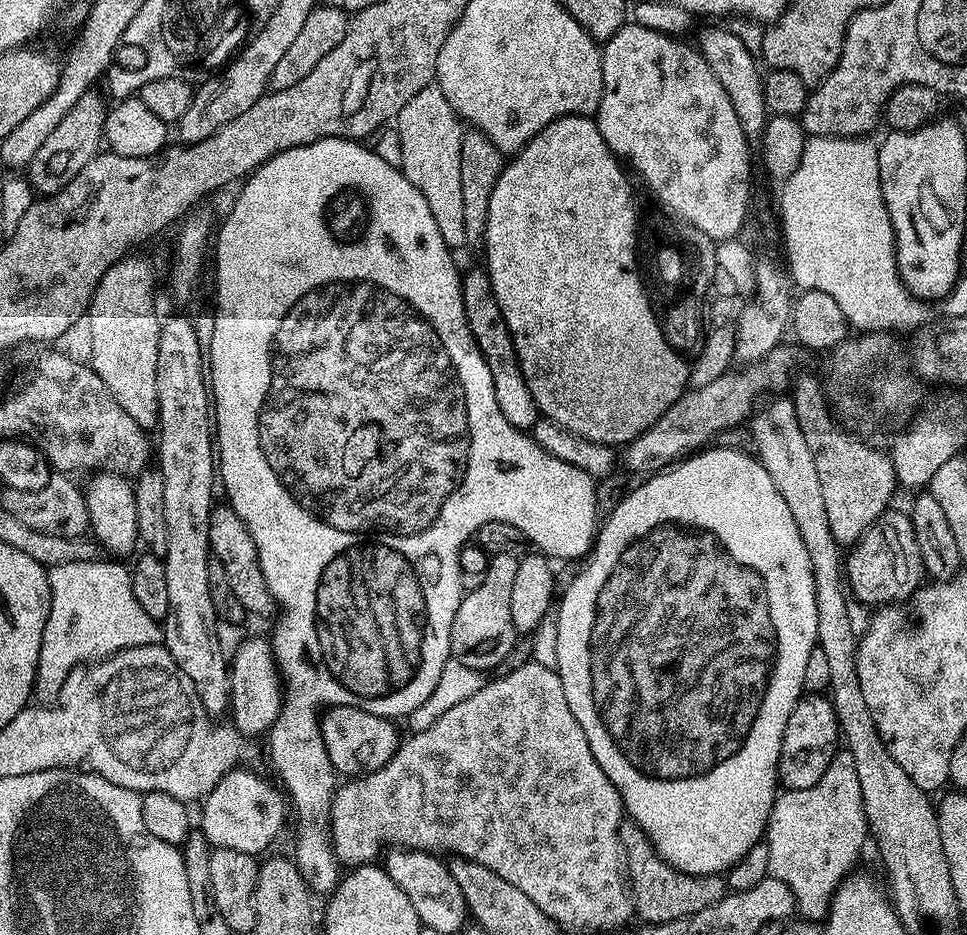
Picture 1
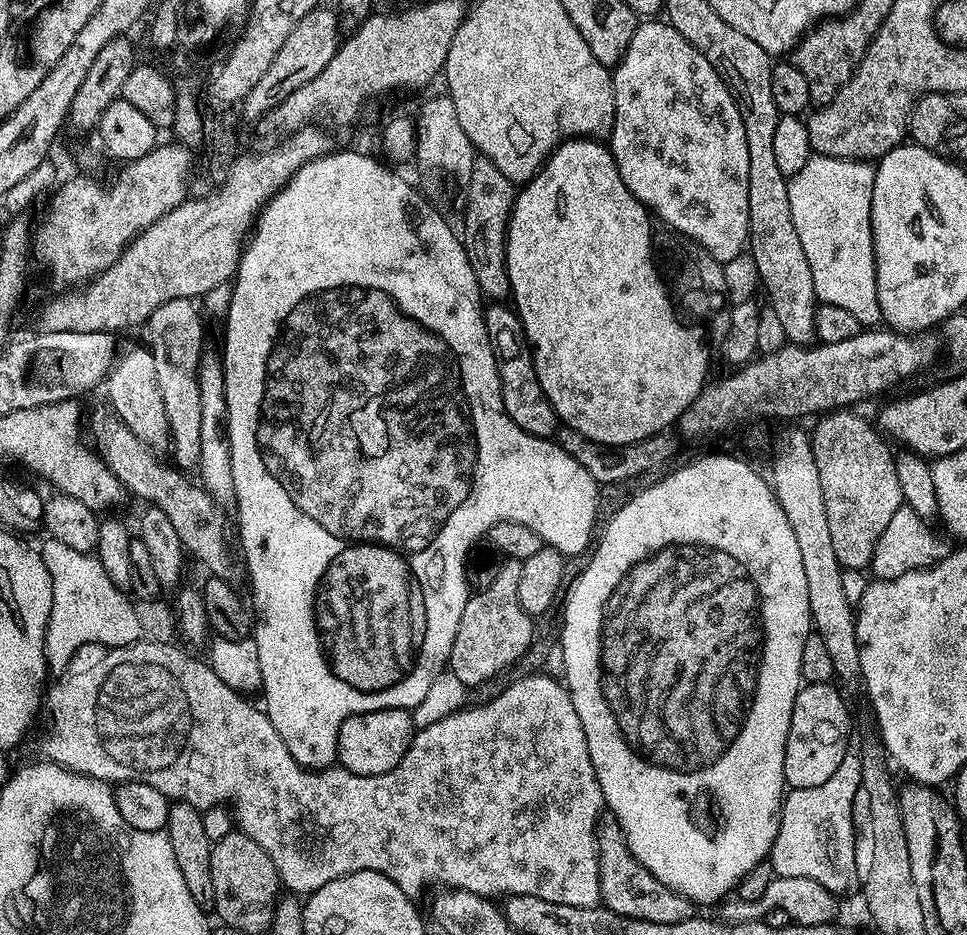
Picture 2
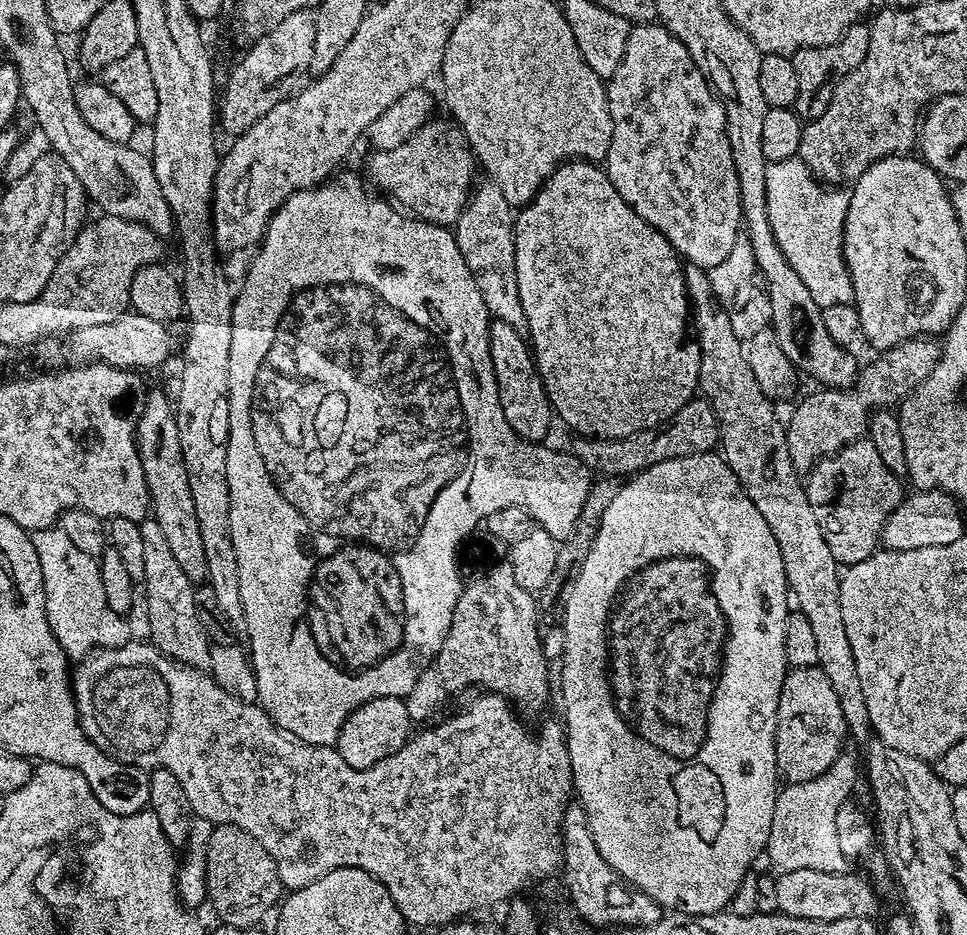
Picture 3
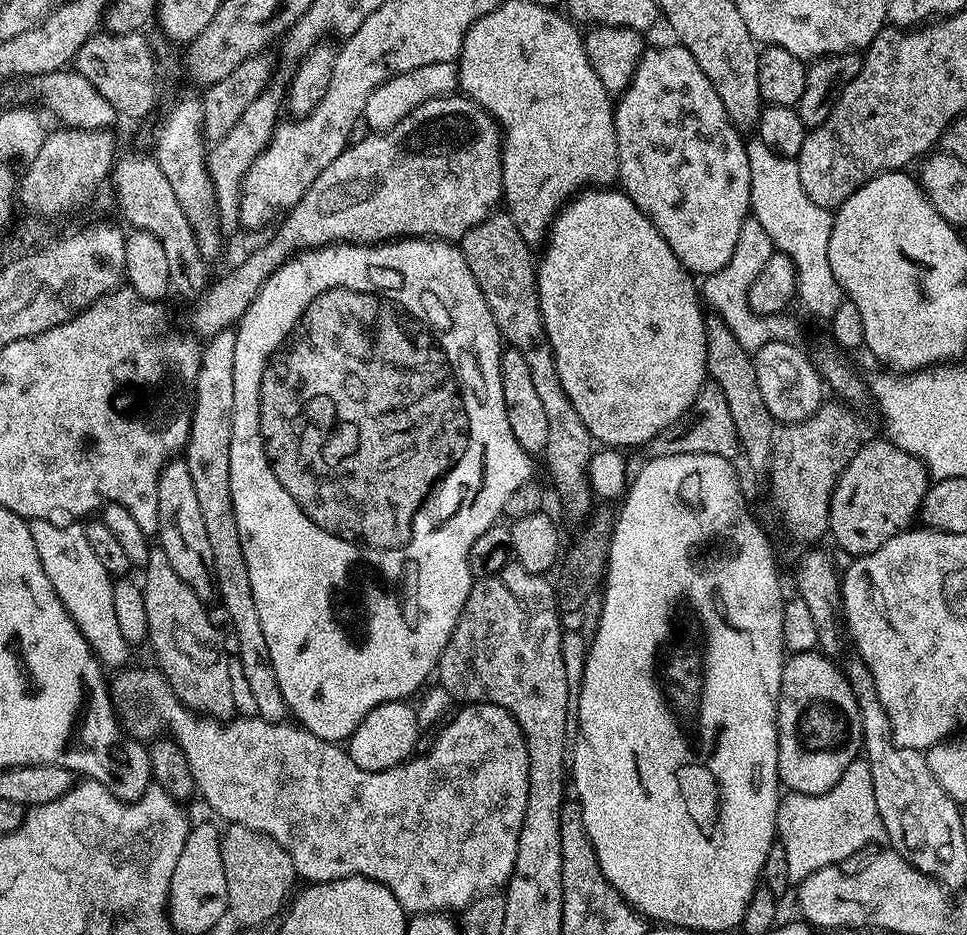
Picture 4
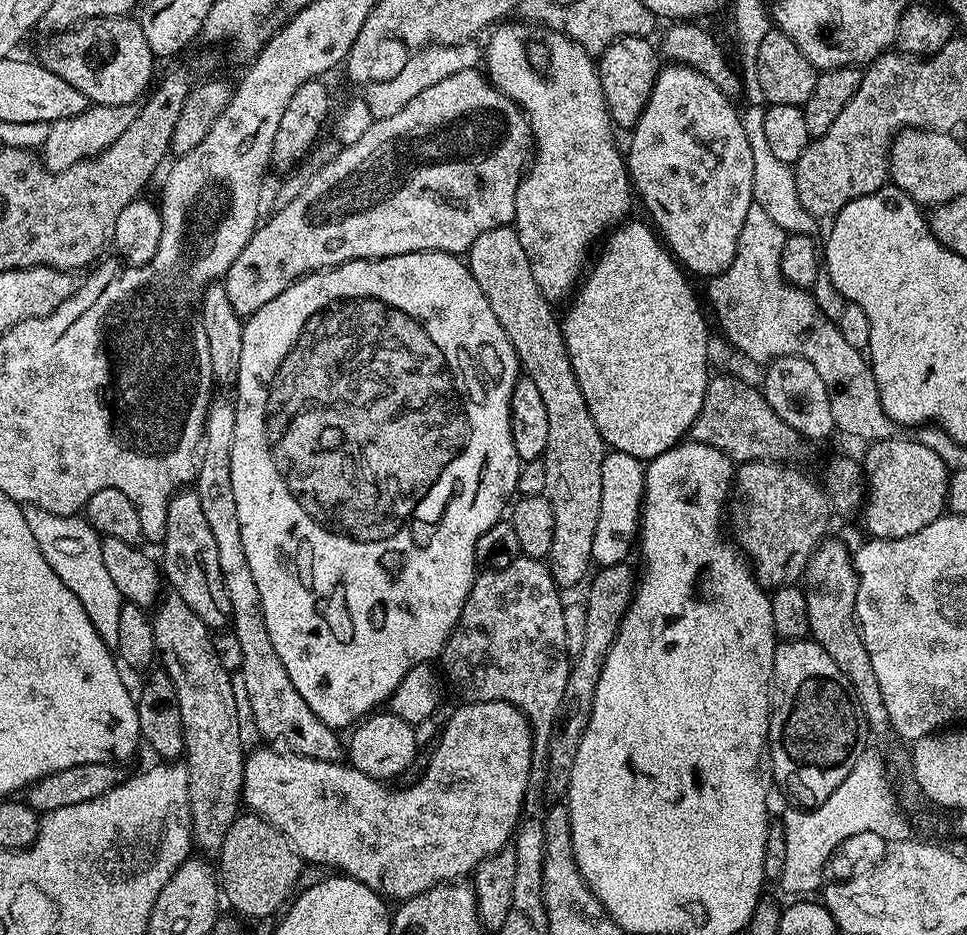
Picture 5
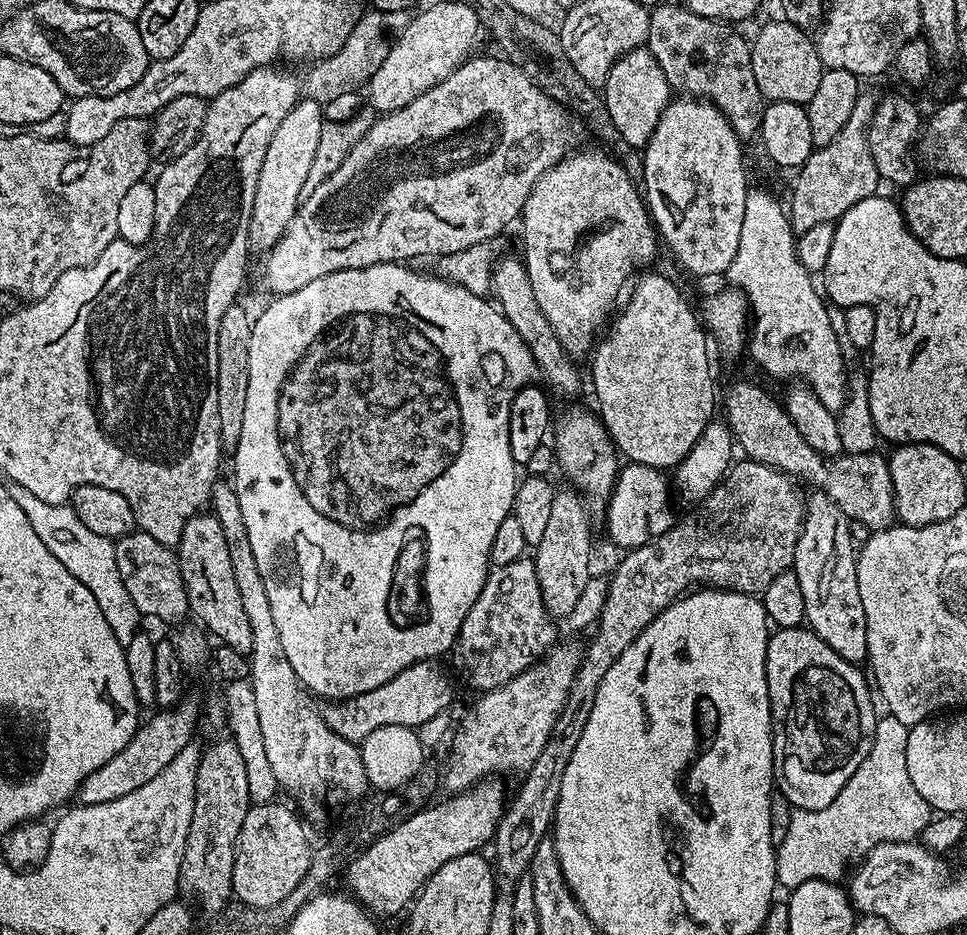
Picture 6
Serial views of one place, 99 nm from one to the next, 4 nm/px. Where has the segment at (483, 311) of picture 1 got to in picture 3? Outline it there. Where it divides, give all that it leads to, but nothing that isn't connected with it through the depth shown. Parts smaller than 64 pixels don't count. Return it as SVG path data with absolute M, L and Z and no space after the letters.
M493 319L488 327L488 337L494 378L498 382L498 398L502 402L502 414L506 414L506 422L510 422L510 430L529 442L547 441L554 413L525 333L506 322Z

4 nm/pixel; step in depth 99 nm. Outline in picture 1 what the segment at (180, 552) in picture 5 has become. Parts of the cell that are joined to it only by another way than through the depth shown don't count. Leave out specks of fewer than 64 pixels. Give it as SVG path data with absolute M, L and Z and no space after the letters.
M129 254L119 260L102 278L92 296L86 313L88 340L92 343L92 368L106 382L110 394L118 406L146 430L160 423L158 410L158 342L161 317L156 317L156 300L152 291L156 288L156 276L152 264L137 254Z

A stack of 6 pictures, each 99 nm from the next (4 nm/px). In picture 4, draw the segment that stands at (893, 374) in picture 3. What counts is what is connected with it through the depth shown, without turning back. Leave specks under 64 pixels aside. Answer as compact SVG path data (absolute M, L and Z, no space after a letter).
M824 402L808 420L787 425L775 437L770 467L766 472L768 484L772 487L772 504L785 530L798 543L804 544L800 546L815 545L820 542L816 540L826 536L832 491L862 443L852 408L835 403Z

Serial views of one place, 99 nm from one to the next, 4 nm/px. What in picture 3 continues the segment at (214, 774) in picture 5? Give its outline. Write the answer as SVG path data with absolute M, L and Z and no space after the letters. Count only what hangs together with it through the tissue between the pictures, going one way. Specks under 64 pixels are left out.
M154 518L140 522L142 543L145 545L145 571L143 587L146 586L146 610L150 626L150 640L160 652L166 653L176 663L206 670L211 667L212 641L206 629L202 613L198 610L196 586L183 573L162 526Z

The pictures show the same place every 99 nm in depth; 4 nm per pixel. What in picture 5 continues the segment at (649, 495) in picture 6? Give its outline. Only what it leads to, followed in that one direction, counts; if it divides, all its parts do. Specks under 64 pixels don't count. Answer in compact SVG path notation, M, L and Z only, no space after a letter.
M615 450L605 453L602 462L602 495L601 509L598 510L597 529L591 547L593 561L603 566L623 563L627 554L634 546L639 533L644 501L644 470L643 461L633 455Z

